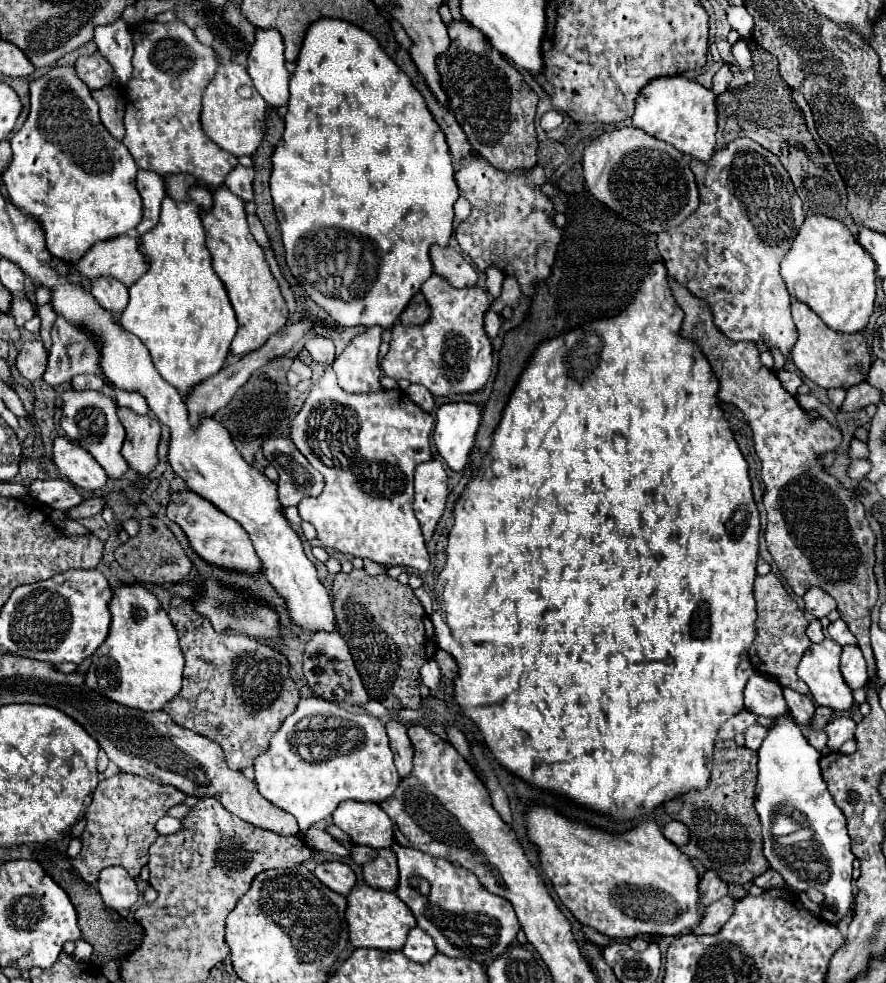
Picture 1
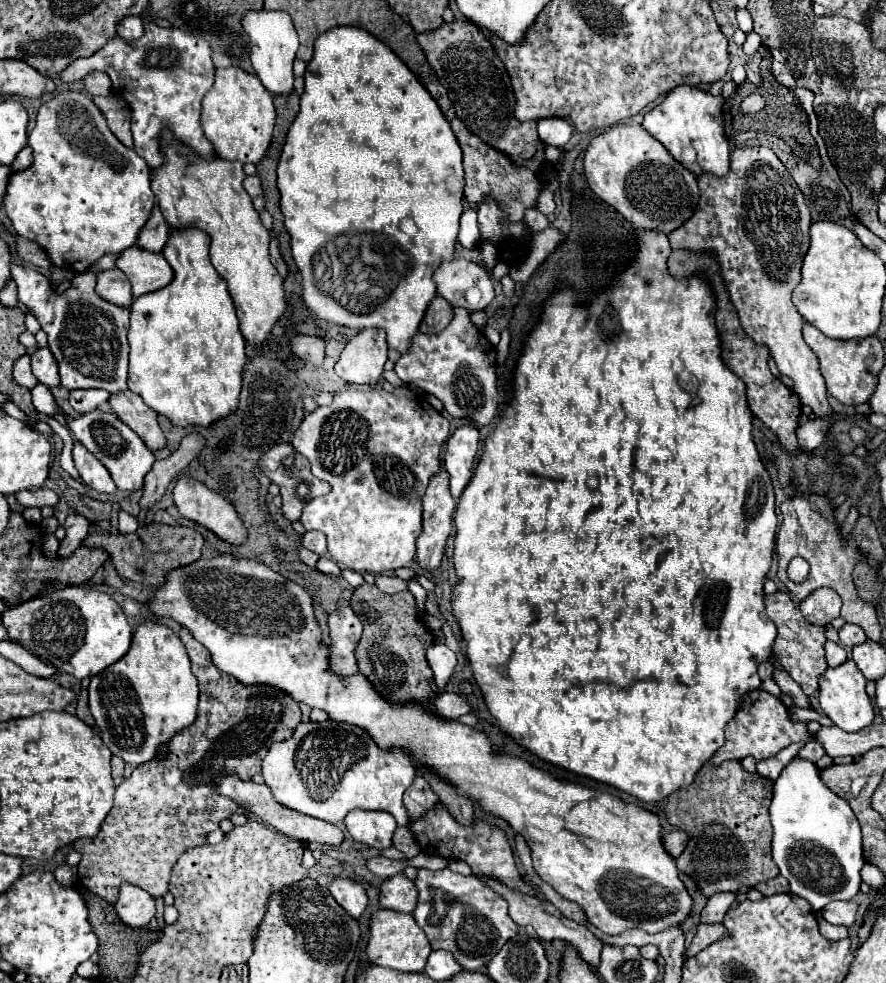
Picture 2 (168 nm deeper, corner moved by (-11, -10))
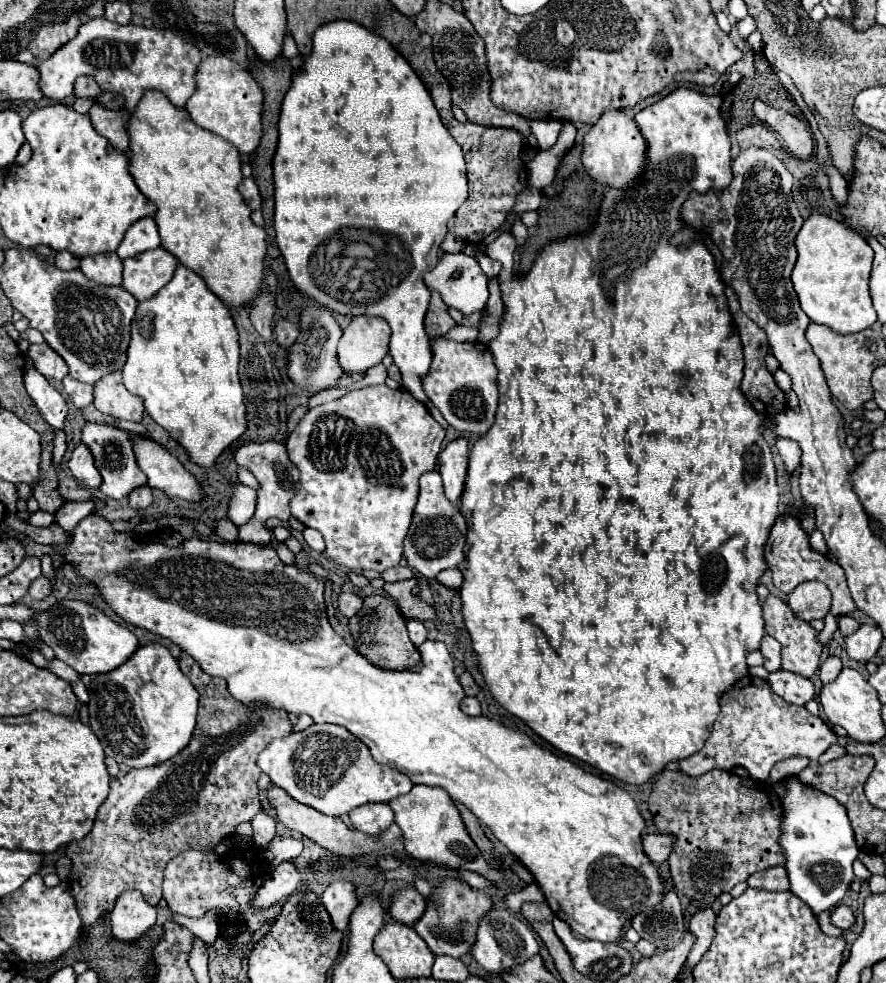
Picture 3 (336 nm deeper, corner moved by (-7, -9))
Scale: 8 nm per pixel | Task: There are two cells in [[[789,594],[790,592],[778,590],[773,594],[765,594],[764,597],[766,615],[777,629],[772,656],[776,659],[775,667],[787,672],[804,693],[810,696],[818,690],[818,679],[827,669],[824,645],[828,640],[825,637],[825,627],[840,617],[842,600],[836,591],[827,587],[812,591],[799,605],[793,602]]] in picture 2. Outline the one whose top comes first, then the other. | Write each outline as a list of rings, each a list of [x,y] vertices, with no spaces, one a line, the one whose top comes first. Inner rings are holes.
[[[823,587],[812,591],[811,595],[798,605],[807,622],[827,627],[833,619],[840,617],[842,600],[836,591]]]
[[[778,590],[773,594],[765,594],[766,615],[776,625],[777,635],[772,646],[772,656],[776,659],[775,667],[789,674],[797,682],[807,696],[818,690],[818,679],[827,669],[824,645],[825,627],[807,622],[799,606],[791,599],[790,592]]]

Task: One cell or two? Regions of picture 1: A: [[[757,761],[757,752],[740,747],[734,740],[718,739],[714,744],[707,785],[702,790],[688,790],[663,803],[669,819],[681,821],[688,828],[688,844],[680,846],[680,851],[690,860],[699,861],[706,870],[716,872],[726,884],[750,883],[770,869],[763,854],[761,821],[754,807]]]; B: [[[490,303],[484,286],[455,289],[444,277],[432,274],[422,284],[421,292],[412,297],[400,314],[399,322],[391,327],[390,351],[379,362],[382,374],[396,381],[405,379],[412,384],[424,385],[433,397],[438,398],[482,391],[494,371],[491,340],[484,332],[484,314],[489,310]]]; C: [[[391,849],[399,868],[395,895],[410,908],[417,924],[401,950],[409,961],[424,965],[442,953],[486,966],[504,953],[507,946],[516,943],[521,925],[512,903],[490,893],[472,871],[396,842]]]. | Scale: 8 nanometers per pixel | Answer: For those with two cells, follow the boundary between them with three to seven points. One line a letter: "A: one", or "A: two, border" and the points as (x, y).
A: one
B: two, border (421, 291), (430, 309), (427, 319), (417, 325), (404, 325), (399, 322)
C: two, border (417, 926), (435, 942), (435, 947), (439, 952)

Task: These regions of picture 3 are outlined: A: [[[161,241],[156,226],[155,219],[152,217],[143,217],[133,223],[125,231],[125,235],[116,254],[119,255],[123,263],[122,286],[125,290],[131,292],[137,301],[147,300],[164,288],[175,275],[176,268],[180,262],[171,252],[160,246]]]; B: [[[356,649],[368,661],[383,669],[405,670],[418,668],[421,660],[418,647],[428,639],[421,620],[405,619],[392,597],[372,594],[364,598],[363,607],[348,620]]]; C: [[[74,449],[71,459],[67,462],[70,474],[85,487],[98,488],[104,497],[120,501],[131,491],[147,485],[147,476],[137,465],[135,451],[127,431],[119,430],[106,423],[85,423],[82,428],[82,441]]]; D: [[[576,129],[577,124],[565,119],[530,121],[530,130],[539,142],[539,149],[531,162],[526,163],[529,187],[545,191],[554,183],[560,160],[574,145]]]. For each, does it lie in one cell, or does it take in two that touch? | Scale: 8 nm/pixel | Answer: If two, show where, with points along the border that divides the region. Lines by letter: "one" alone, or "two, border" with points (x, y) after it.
A: two, border (159, 246), (126, 257), (122, 261)
B: two, border (407, 619), (404, 626), (409, 639), (417, 648)
C: two, border (81, 443), (85, 444), (91, 453), (94, 467), (101, 479), (98, 487)
D: two, border (562, 121), (552, 146), (538, 151)

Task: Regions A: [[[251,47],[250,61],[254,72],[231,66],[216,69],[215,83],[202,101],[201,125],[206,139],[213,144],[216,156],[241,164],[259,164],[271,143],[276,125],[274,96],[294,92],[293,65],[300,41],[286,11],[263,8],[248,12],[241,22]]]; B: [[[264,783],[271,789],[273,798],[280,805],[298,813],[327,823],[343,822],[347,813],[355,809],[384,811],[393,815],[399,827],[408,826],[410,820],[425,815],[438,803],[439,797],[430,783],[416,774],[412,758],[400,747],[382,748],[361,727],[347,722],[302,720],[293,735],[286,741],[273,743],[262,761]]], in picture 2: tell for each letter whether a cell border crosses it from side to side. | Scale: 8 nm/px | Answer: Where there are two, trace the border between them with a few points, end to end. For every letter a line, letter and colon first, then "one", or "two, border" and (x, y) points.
A: two, border (253, 72), (262, 84), (273, 96)
B: two, border (416, 774), (402, 795), (402, 803), (406, 808), (409, 820)

